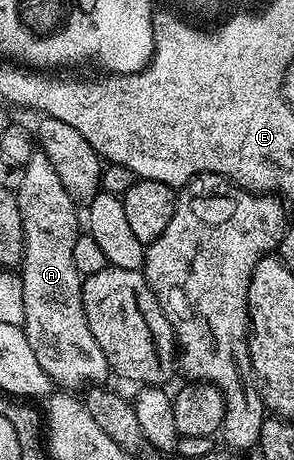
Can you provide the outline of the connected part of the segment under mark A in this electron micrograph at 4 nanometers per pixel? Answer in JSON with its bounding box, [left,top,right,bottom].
[16,151,111,391]

